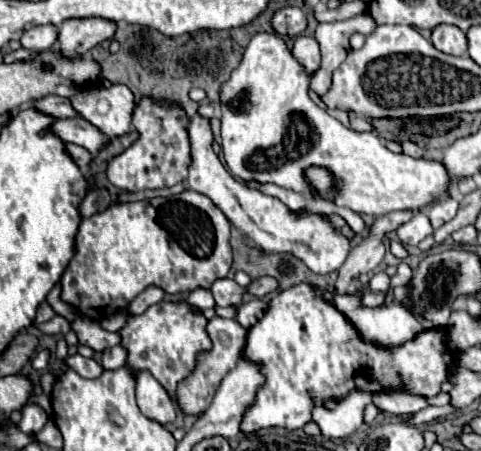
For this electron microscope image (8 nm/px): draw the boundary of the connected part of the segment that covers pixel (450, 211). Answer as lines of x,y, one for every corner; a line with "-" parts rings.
446,197
438,203
434,203
430,209
428,209
428,217
430,217
430,223
434,229
442,227
444,223
448,223
458,211
458,201
454,197

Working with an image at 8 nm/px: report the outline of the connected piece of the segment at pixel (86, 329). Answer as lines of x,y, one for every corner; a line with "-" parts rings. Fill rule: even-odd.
76,317
70,323
70,327
78,335
80,343
92,347
94,351
104,351
104,349
114,347
114,345
120,343
120,335
118,333
104,331
96,321
92,321
88,317

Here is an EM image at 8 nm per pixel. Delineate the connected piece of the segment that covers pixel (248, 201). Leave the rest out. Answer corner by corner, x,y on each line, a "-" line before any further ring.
200,115
192,117
188,135
190,135
188,189
208,195
222,209
222,213
230,219
230,223
238,227
242,233
246,233
250,239
254,239
266,253
270,255
290,253
318,275
326,275
342,267
342,263
346,261
350,253
350,241
346,237
340,237
340,233
336,233
336,229
332,229
332,225
328,225
322,217
318,215
298,217
296,213
290,213
288,207
280,199
268,197
260,191
248,189
244,183
238,183
224,169
218,155
212,151
214,137
212,137
208,119

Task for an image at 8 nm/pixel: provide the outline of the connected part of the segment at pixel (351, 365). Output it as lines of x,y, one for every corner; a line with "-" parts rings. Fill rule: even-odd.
306,283
286,289
268,301
268,311
264,319
260,319
248,331
244,357
252,357
252,361
264,361
264,373
268,373
264,389
260,389
260,393
256,395
256,405
248,409
248,417
244,417
244,425
240,427
244,435
268,427
300,429
312,419
310,411
314,403
324,405
324,401
328,399
342,399
354,389
364,389
370,393
382,389
396,389
422,397
432,397
440,393
442,383
448,381
448,369
454,361
454,353
446,351
446,335
438,329
424,331
414,341
398,349
380,349
364,341
356,327
350,321
346,321
346,317
336,307
326,303
320,291

